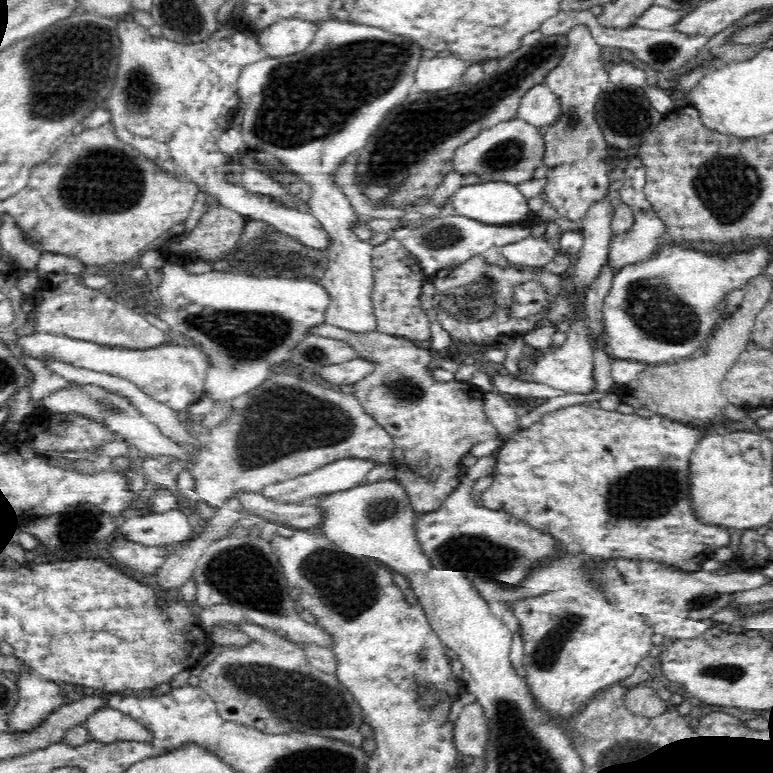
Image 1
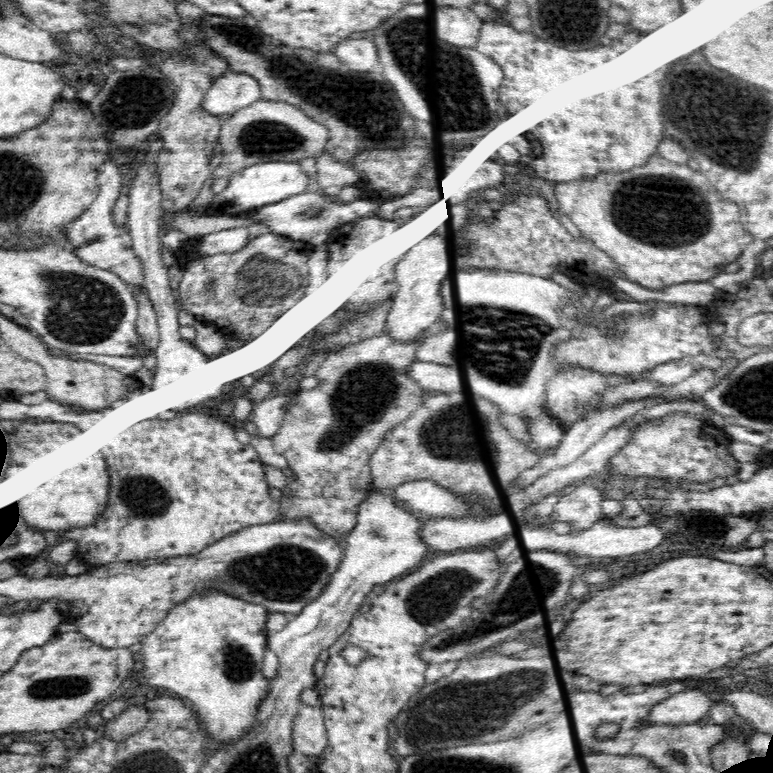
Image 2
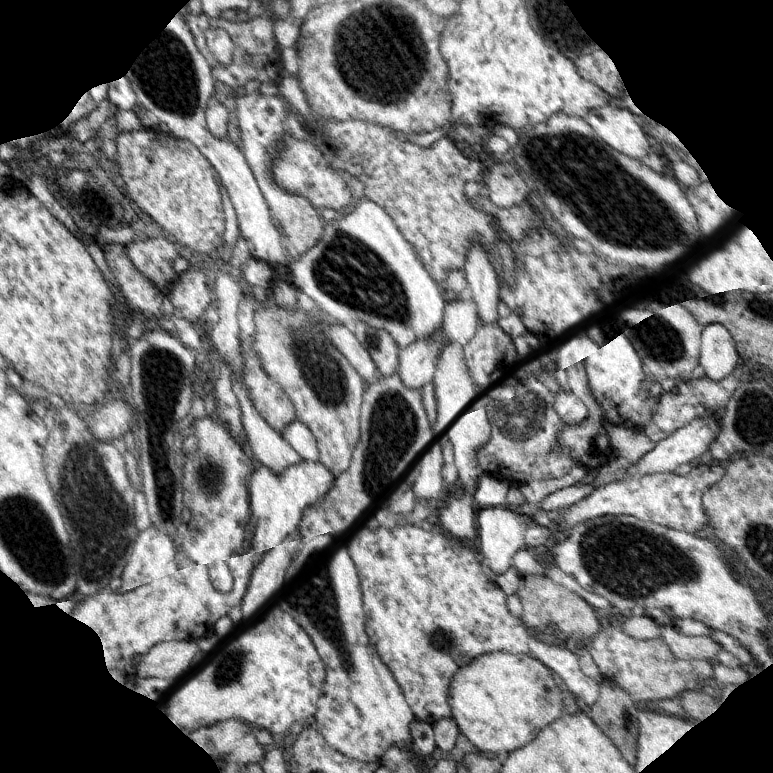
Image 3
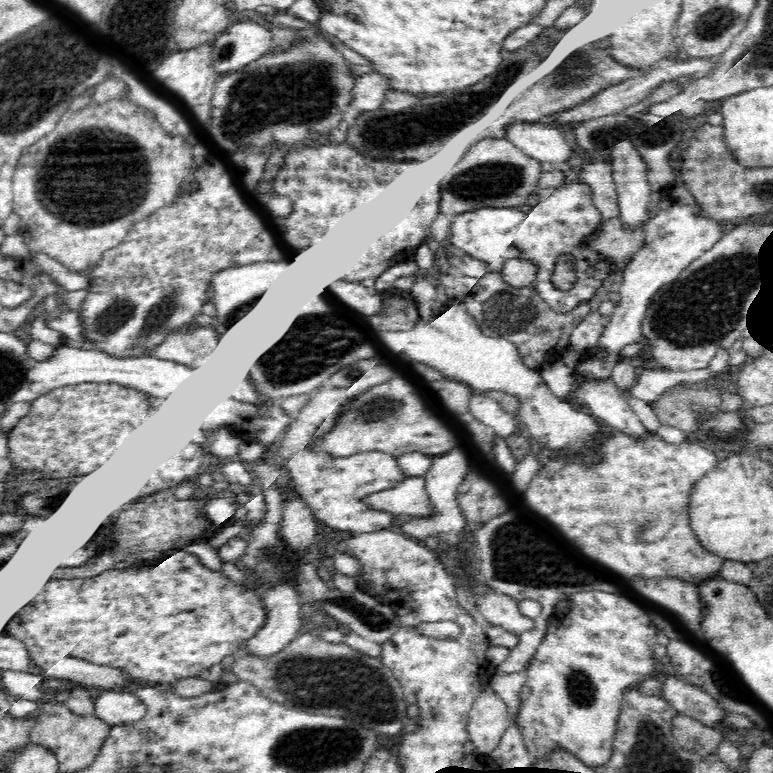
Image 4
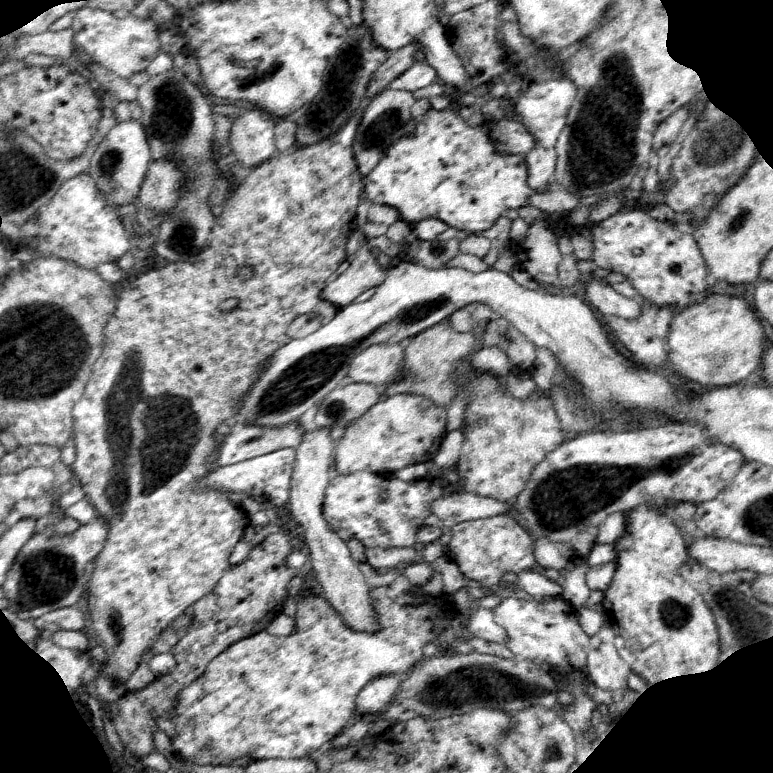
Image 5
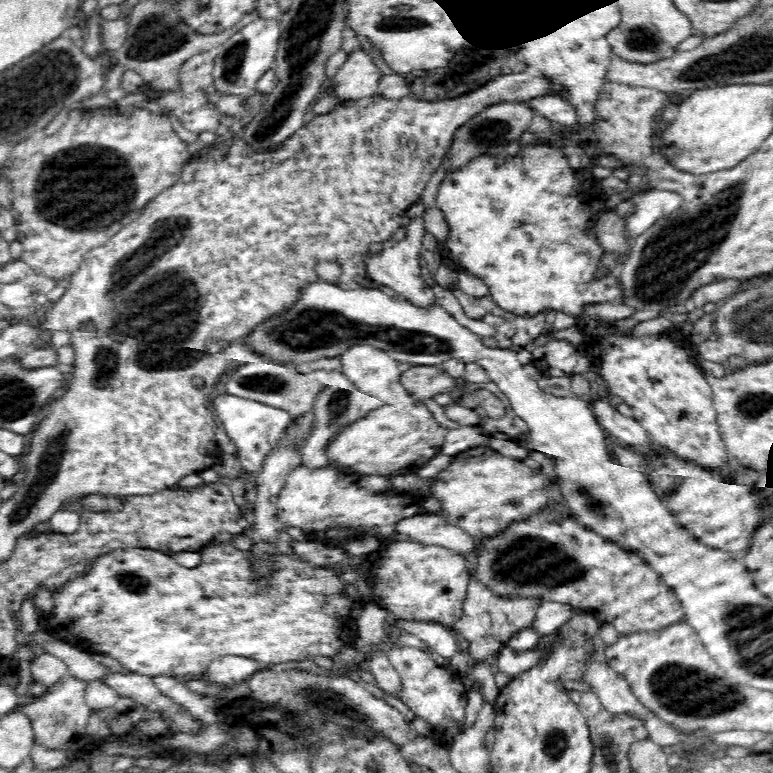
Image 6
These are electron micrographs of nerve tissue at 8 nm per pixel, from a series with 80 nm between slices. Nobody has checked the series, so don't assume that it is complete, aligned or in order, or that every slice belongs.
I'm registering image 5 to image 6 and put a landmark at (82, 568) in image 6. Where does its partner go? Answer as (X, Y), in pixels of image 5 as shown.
(196, 693)

